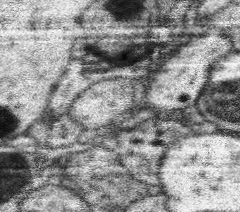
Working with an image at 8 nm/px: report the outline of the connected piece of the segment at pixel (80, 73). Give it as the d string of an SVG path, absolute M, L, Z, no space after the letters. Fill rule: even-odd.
M81 57L71 59L71 63L65 69L65 75L59 78L51 95L48 109L53 109L51 111L53 119L69 112L75 98L97 81L101 81L101 73L91 73L91 71L85 69L85 63L83 63Z

